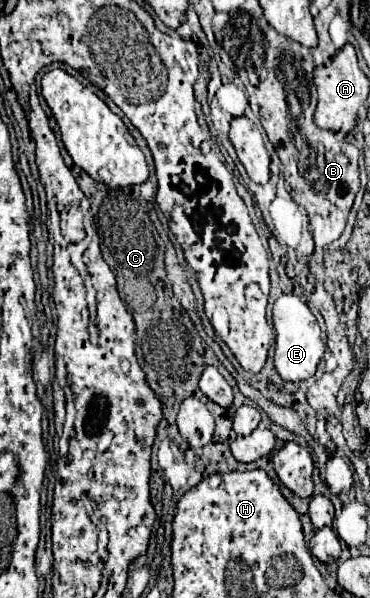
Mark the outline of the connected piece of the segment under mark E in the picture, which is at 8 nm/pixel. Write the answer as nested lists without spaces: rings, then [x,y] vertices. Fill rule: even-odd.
[[[283,294],[273,304],[273,324],[277,332],[277,344],[275,344],[275,370],[283,380],[301,382],[315,374],[319,362],[323,360],[325,344],[321,340],[319,324],[309,310],[309,306],[295,294]]]

